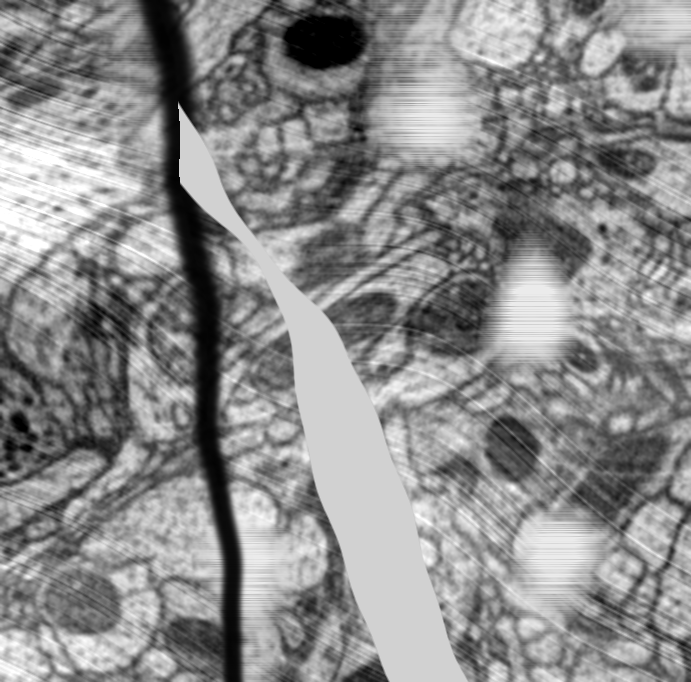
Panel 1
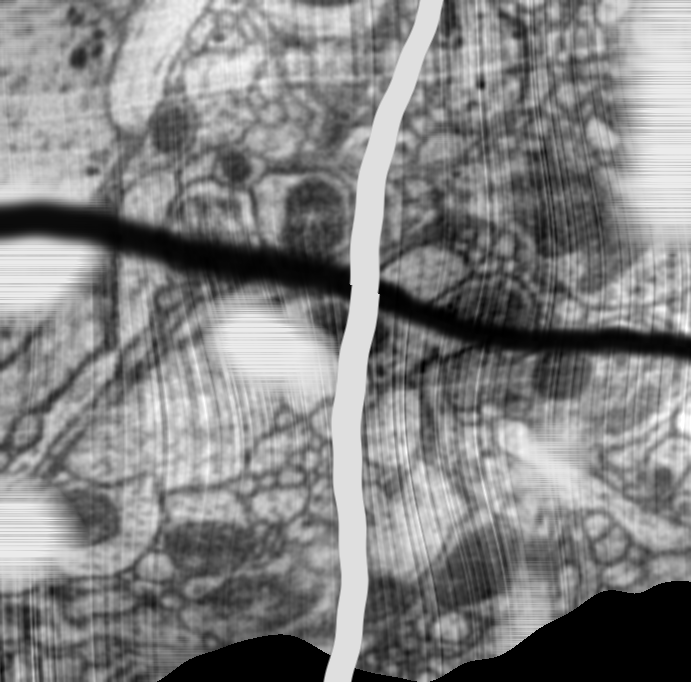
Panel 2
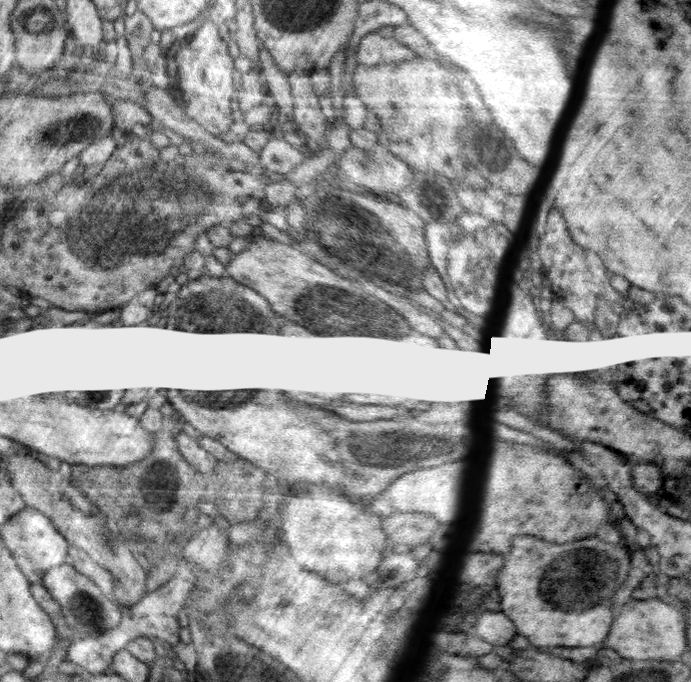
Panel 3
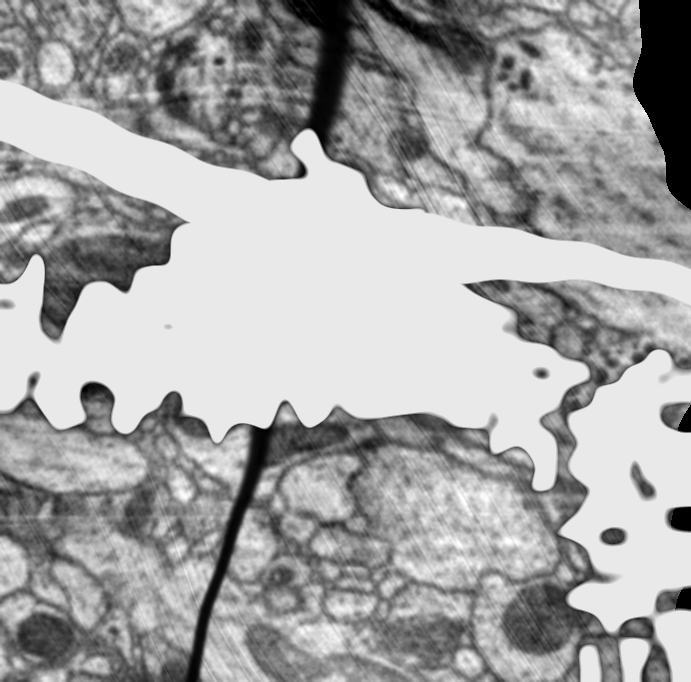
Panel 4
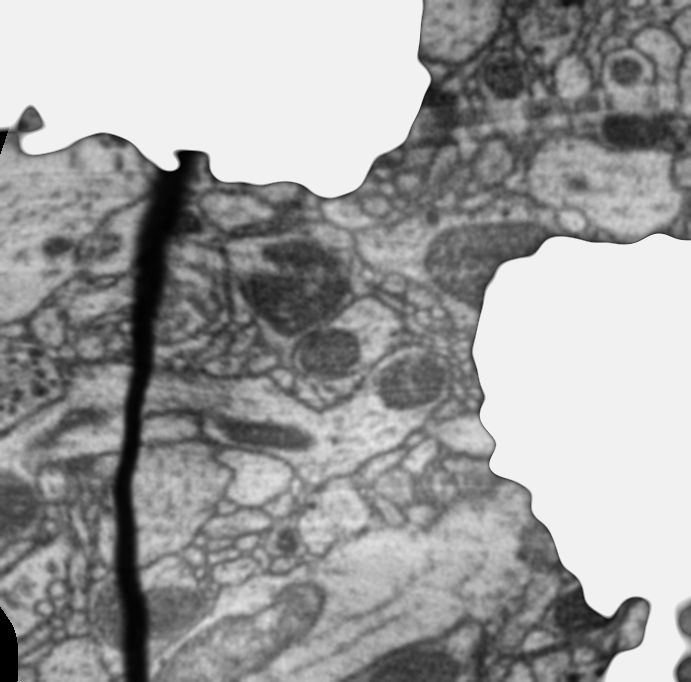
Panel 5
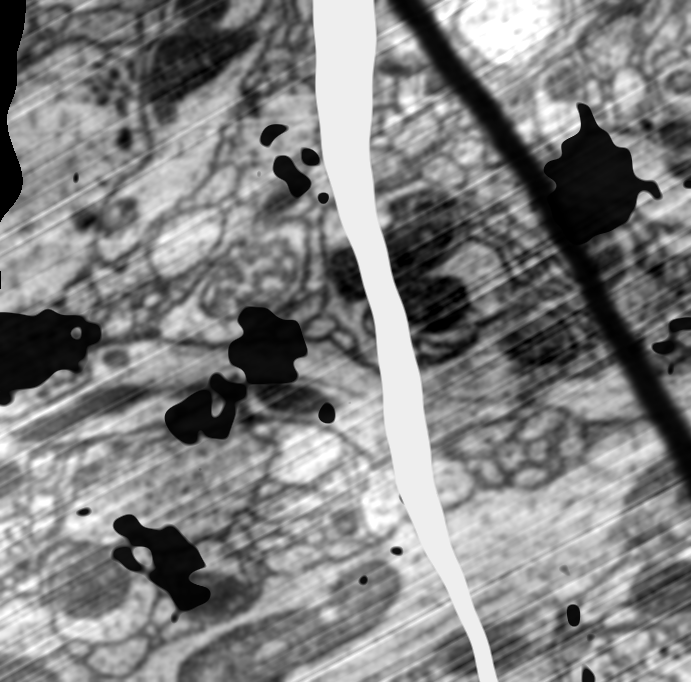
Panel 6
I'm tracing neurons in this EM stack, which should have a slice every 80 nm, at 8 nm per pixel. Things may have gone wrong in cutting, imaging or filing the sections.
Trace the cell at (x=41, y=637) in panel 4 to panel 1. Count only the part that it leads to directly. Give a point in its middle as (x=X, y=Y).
(x=620, y=570)

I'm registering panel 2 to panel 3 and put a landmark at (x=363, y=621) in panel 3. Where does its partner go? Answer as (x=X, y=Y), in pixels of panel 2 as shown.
(x=382, y=511)

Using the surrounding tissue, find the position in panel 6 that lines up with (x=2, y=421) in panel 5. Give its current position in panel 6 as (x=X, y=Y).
(x=15, y=408)

